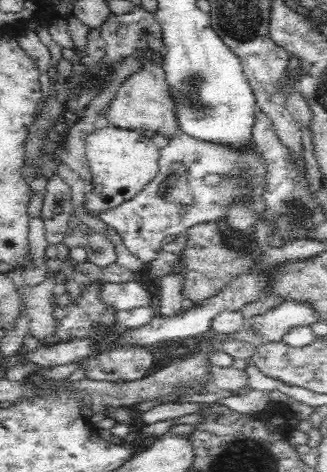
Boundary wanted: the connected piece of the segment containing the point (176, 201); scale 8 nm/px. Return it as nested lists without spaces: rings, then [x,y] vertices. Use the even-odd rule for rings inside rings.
[[[178,131],[177,134],[169,137],[168,145],[159,150],[158,174],[134,198],[100,213],[100,219],[120,234],[122,245],[133,256],[139,258],[143,265],[151,263],[162,251],[162,246],[167,241],[173,239],[180,241],[182,234],[187,233],[191,226],[216,221],[222,222],[225,220],[227,210],[234,205],[252,207],[257,215],[264,212],[263,194],[267,179],[267,166],[263,161],[263,154],[259,151],[253,138],[248,144],[229,146],[229,144],[198,140],[188,136],[185,132]],[[211,174],[220,175],[221,178],[220,182],[214,186],[208,186],[205,183],[206,177]]]

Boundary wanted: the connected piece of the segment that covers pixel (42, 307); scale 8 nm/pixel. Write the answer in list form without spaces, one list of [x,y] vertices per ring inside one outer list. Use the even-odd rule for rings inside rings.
[[[60,272],[55,278],[48,278],[34,288],[20,288],[20,284],[18,285],[19,296],[28,307],[26,313],[30,319],[30,332],[40,345],[48,345],[57,333],[52,292],[59,283],[65,283],[65,277]]]

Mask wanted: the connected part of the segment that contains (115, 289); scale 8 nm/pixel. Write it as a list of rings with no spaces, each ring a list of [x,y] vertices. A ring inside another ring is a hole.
[[[137,281],[121,284],[104,283],[100,288],[103,304],[115,311],[151,306],[153,294]]]

